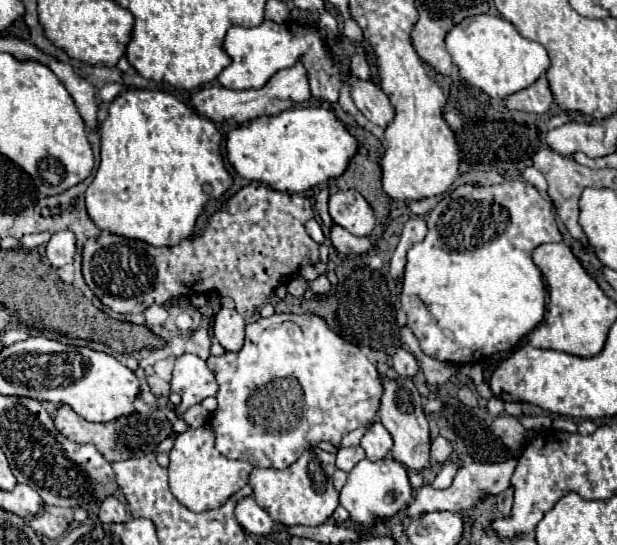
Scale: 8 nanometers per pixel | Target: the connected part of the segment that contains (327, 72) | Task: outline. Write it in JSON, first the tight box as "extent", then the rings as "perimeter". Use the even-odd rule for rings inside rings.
{"extent":[218,20,348,102],"perimeter":[[[264,20],[256,28],[232,26],[226,34],[224,50],[232,56],[232,64],[220,72],[218,80],[228,90],[258,90],[268,82],[268,78],[272,78],[272,74],[276,74],[276,70],[290,68],[296,62],[304,62],[304,68],[308,70],[308,84],[310,84],[312,98],[336,102],[340,88],[348,78],[328,58],[320,32],[312,26],[302,26],[296,22],[276,24],[272,20]]]}

